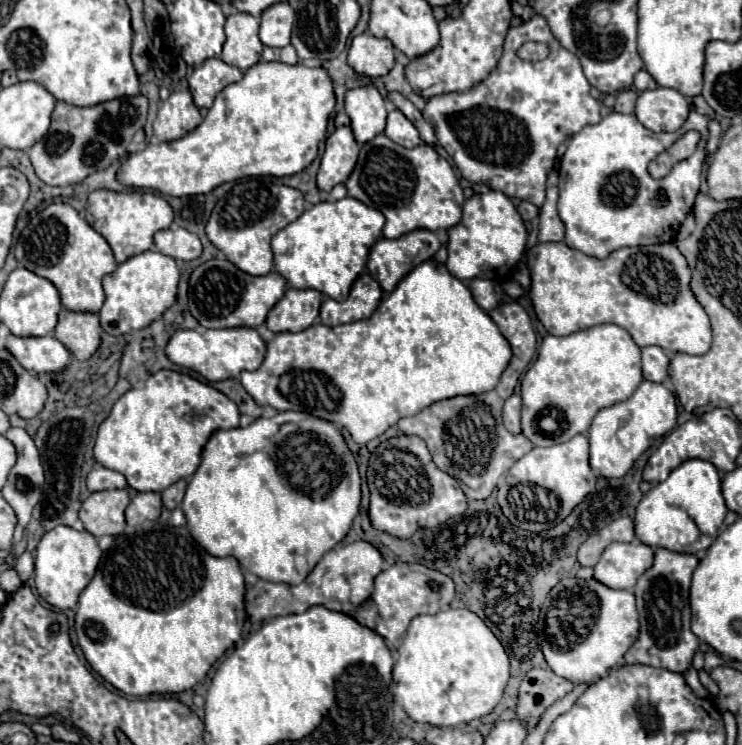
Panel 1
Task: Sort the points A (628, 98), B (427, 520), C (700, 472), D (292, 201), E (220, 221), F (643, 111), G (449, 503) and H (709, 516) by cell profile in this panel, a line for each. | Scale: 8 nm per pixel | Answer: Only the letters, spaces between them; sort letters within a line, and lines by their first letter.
A
B G
C H
D E
F

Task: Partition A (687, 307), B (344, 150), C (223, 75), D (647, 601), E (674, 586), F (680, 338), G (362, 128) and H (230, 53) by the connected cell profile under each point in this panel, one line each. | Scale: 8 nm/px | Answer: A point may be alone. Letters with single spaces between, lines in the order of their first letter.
A F
B
C
D E
G
H

